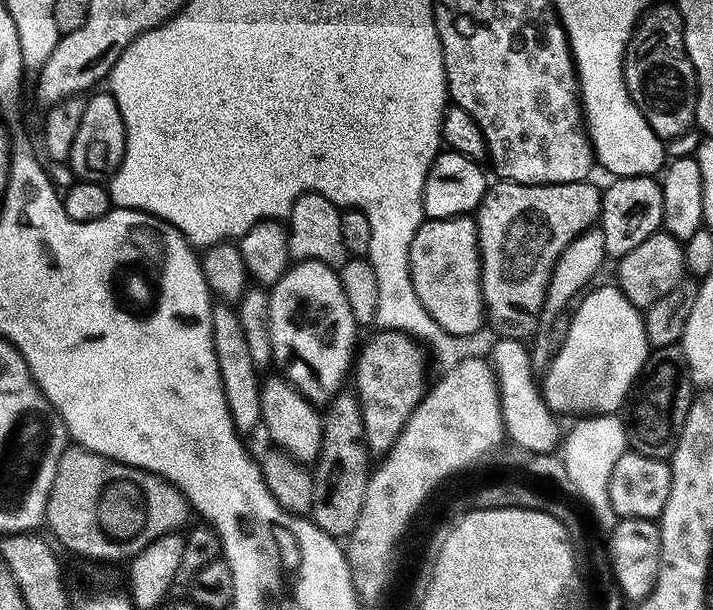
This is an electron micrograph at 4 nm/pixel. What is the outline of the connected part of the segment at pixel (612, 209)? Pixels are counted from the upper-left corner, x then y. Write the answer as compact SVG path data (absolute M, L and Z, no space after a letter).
M621 176L603 189L600 198L598 226L604 235L608 256L619 258L630 254L634 246L646 242L650 234L661 231L663 225L663 190L656 176Z

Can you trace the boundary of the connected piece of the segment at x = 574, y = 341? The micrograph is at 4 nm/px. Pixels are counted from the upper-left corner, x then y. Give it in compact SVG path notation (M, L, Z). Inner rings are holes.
M593 287L575 305L576 313L574 308L572 320L567 321L568 333L555 349L556 356L554 352L543 373L544 400L553 413L619 413L636 375L642 370L650 345L644 333L641 313L622 295L619 287L611 287Z

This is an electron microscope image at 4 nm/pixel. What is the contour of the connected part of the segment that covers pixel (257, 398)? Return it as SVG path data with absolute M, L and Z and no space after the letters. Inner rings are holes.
M213 303L212 341L228 409L237 431L245 434L244 432L258 428L261 423L261 381L259 371L251 361L250 349L247 348L246 334L242 331L239 313L227 303Z

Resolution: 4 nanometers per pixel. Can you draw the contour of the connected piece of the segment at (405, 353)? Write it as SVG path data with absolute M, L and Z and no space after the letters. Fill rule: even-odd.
M376 330L362 348L363 344L354 360L354 391L360 398L364 441L368 444L369 453L387 454L425 399L424 375L428 368L424 365L424 348L420 340L407 332L387 330Z

